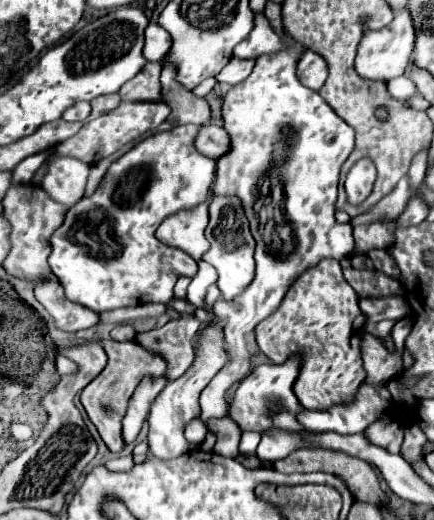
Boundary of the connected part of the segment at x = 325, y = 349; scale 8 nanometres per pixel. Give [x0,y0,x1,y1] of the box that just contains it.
[255,261,367,411]

